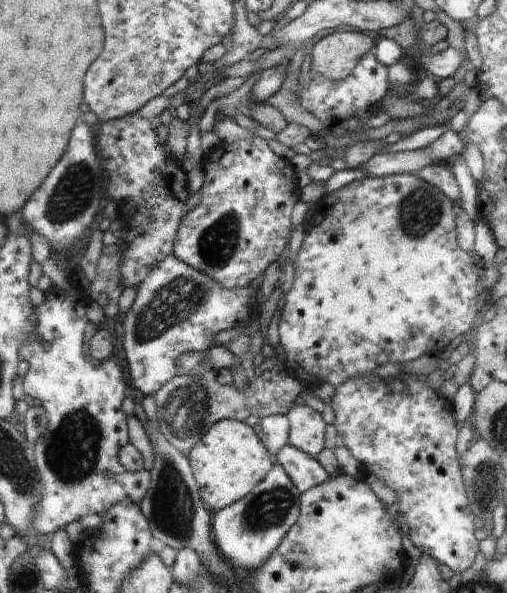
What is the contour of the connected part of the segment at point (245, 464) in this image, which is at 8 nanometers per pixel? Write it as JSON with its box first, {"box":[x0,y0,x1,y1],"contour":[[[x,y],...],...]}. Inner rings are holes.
{"box":[187,419,271,513],"contour":[[[224,419],[215,422],[211,431],[190,449],[187,457],[201,499],[212,513],[242,500],[253,492],[268,475],[267,469],[271,467],[271,459],[265,451],[265,445],[261,445],[261,439],[255,435],[250,425],[237,420]]]}

